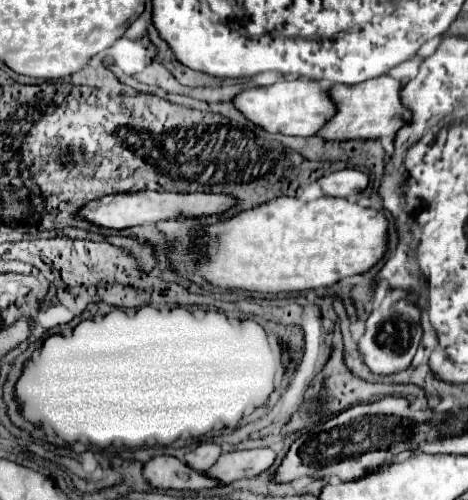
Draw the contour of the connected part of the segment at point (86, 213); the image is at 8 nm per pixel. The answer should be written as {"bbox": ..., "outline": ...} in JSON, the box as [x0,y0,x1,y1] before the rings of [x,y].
{"bbox":[77,191,235,229],"outline":[[[137,191],[137,193],[119,193],[119,195],[105,195],[103,199],[95,199],[85,203],[83,207],[77,209],[77,217],[105,229],[127,229],[135,225],[147,225],[147,223],[157,223],[161,219],[175,217],[177,213],[183,215],[209,215],[209,213],[221,213],[227,211],[235,203],[233,197],[223,197],[223,195],[167,195],[167,193],[157,193],[157,191]]]}

